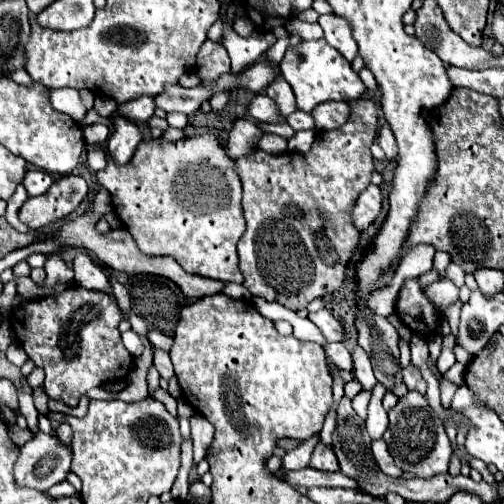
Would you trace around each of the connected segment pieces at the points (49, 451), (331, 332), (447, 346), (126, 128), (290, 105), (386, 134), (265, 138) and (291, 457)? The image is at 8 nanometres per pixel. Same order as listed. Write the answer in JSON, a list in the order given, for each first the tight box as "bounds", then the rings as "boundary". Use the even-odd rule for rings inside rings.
[{"bounds":[14,433,72,491],"boundary":[[[38,433],[22,449],[14,465],[14,479],[20,487],[48,491],[70,471],[72,451],[64,447],[56,435]]]},{"bounds":[308,309,344,343],"boundary":[[[322,309],[322,311],[318,311],[318,313],[310,313],[308,319],[324,333],[324,337],[326,337],[328,343],[332,343],[332,341],[342,341],[344,329],[342,329],[340,321],[338,321],[328,309]]]},{"bounds":[436,335,456,375],"boundary":[[[448,335],[448,337],[444,337],[444,345],[442,345],[442,353],[440,353],[440,357],[438,357],[438,361],[436,361],[436,367],[438,367],[438,371],[444,375],[454,363],[456,363],[456,359],[454,359],[454,353],[452,353],[452,347],[454,347],[454,337],[452,335]]]},{"bounds":[108,115,144,163],"boundary":[[[116,115],[114,133],[108,139],[108,155],[118,163],[128,163],[132,159],[138,143],[142,141],[142,137],[144,135],[134,121]]]},{"bounds":[264,77,296,117],"boundary":[[[284,77],[272,81],[264,93],[278,105],[280,115],[286,117],[286,115],[290,115],[290,113],[296,111],[296,105],[294,105],[294,93],[292,93],[292,89],[290,89],[290,85],[286,83]]]},{"bounds":[378,121,398,161],"boundary":[[[382,121],[382,125],[380,125],[378,143],[380,143],[380,147],[384,149],[386,159],[390,159],[390,161],[392,161],[392,159],[398,155],[398,145],[396,145],[396,139],[394,139],[394,135],[392,135],[390,125],[386,125],[386,121]]]},{"bounds":[258,133,288,155],"boundary":[[[264,133],[258,141],[258,149],[262,151],[268,151],[270,155],[280,155],[280,153],[286,153],[288,151],[288,143],[284,137],[280,135],[274,135],[274,133]]]},{"bounds":[282,435,320,469],"boundary":[[[312,435],[310,441],[304,441],[298,449],[292,449],[286,453],[286,457],[282,459],[284,461],[284,469],[302,469],[308,465],[310,461],[310,455],[314,451],[314,447],[318,445],[320,437],[318,435]]]}]

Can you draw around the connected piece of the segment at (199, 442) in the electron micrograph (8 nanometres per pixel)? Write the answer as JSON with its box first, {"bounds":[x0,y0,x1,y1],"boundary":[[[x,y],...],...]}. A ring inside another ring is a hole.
{"bounds":[189,415,214,484],"boundary":[[[193,415],[190,419],[191,436],[193,442],[193,468],[189,474],[189,484],[200,477],[197,474],[198,463],[206,457],[206,453],[214,437],[214,427],[208,420],[200,415]]]}

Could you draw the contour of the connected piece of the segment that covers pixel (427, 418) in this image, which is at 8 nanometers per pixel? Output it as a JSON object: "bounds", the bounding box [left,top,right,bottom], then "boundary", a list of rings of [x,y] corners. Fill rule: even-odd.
{"bounds":[384,389,452,477],"boundary":[[[408,389],[408,393],[398,399],[396,407],[388,411],[388,417],[390,425],[384,433],[384,441],[388,441],[388,449],[396,465],[402,467],[404,473],[416,473],[416,477],[434,477],[448,471],[452,445],[450,439],[446,437],[444,423],[440,421],[440,417],[436,417],[436,411],[428,405],[424,393]]]}

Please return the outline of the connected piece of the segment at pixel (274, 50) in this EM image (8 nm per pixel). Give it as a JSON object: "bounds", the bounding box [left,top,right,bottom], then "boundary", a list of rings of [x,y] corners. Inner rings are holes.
{"bounds":[266,37,288,63],"boundary":[[[280,37],[268,51],[266,51],[266,59],[272,61],[272,63],[280,63],[284,53],[288,49],[288,37]]]}

